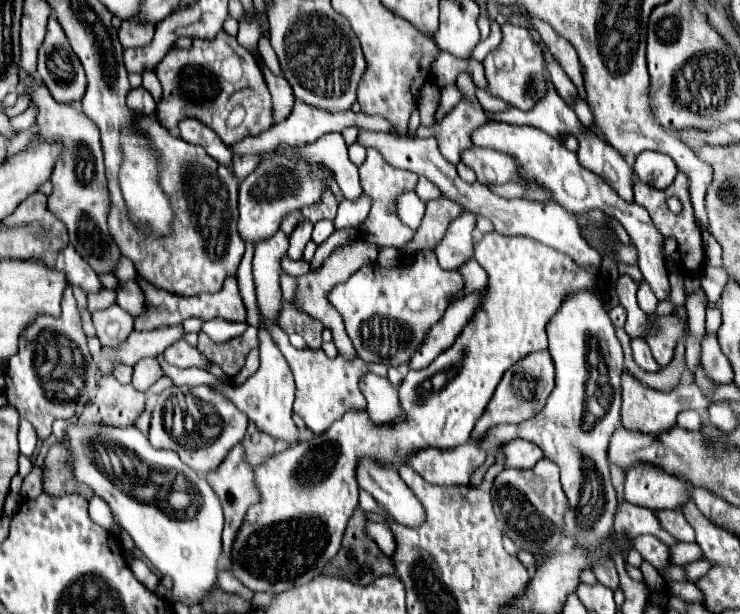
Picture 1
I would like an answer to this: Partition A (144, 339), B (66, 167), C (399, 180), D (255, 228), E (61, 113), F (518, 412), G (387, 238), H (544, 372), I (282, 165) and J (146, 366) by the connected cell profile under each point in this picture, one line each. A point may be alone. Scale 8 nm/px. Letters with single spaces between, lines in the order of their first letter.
A
B E
C G
D I
F H
J

